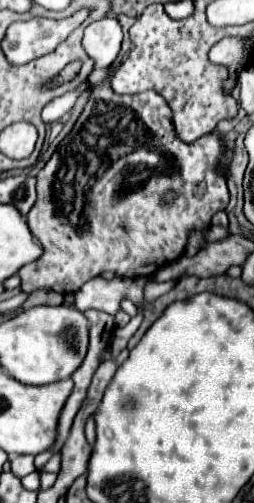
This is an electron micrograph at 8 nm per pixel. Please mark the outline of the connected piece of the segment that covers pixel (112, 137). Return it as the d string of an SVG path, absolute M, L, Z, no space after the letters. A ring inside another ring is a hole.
M111 68L91 72L91 94L81 116L37 174L37 202L27 214L27 224L35 240L43 246L43 254L19 270L21 288L25 292L43 288L59 294L75 294L89 278L101 272L113 272L123 278L151 278L155 270L183 256L189 230L207 228L211 216L229 202L225 176L219 172L219 164L227 154L223 136L211 132L193 144L173 137L172 130L161 136L160 117L172 115L167 102L157 92L117 94L111 88L109 76ZM169 170L179 170L181 174L165 176ZM169 188L173 188L179 198L171 206L163 206L159 204L159 192L167 192ZM71 210L79 214L77 224L69 218Z

